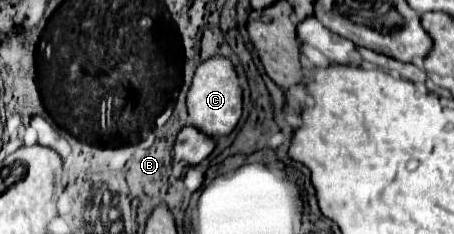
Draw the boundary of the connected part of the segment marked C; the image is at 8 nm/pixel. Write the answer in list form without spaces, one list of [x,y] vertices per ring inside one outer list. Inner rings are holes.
[[[213,56],[197,68],[187,96],[187,106],[189,106],[189,124],[197,126],[199,130],[203,130],[213,138],[225,136],[237,126],[243,114],[243,88],[239,84],[239,76],[231,60],[227,60],[225,56]]]

